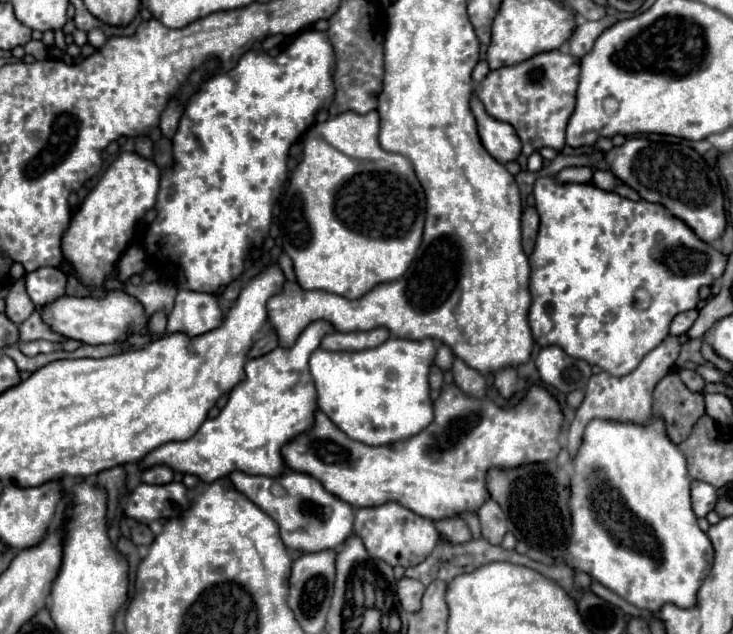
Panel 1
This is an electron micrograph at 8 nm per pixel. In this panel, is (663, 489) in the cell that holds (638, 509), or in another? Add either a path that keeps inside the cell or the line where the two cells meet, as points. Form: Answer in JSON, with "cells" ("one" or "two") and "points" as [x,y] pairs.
{"cells":"one","points":[[650,498]]}

